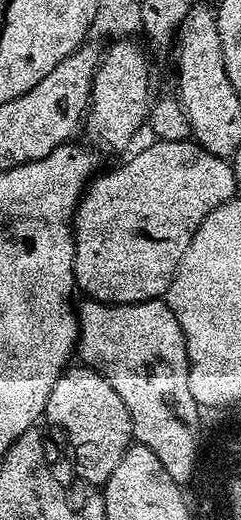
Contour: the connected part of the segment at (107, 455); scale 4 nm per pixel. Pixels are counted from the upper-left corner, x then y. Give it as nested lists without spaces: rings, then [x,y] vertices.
[[[73,365],[62,371],[55,381],[55,389],[51,389],[51,397],[47,397],[44,418],[50,419],[69,438],[69,443],[73,446],[73,455],[82,467],[81,475],[89,483],[104,485],[111,473],[115,473],[115,465],[119,465],[125,450],[134,442],[133,422],[127,413],[127,405],[123,405],[123,397],[119,397],[119,393],[111,389],[111,381],[107,381],[99,372],[92,371],[84,365]]]

